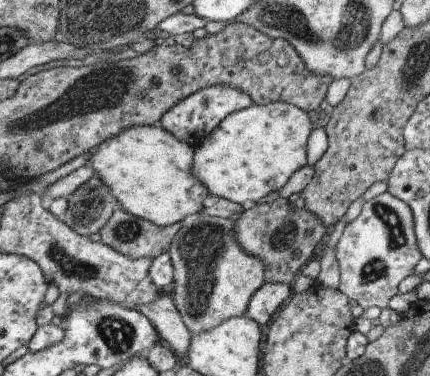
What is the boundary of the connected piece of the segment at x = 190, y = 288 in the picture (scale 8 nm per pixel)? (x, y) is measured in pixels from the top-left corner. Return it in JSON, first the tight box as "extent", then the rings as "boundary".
{"extent":[168,215,265,335],"boundary":[[[187,215],[182,221],[181,229],[173,237],[171,249],[168,251],[173,263],[174,280],[170,292],[177,311],[181,314],[187,329],[200,335],[227,321],[229,317],[245,315],[253,293],[264,284],[265,265],[261,259],[243,251],[239,241],[235,239],[235,220],[212,215]]]}

